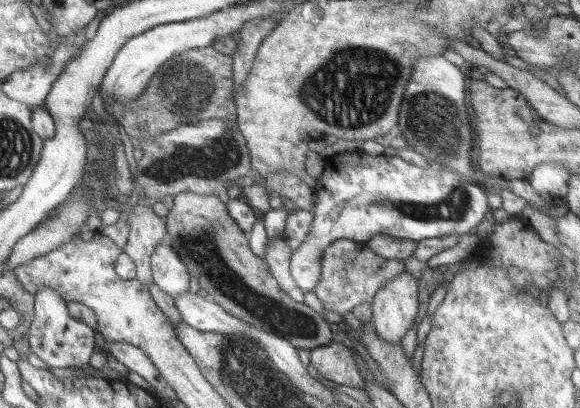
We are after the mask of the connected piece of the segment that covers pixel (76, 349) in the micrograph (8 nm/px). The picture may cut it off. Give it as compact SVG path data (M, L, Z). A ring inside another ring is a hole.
M48 285L40 287L40 291L34 293L34 299L35 319L32 320L31 331L28 335L29 351L44 361L48 369L80 368L88 365L88 361L91 361L90 357L95 353L96 333L94 329L68 315L66 300L55 288L48 287Z

